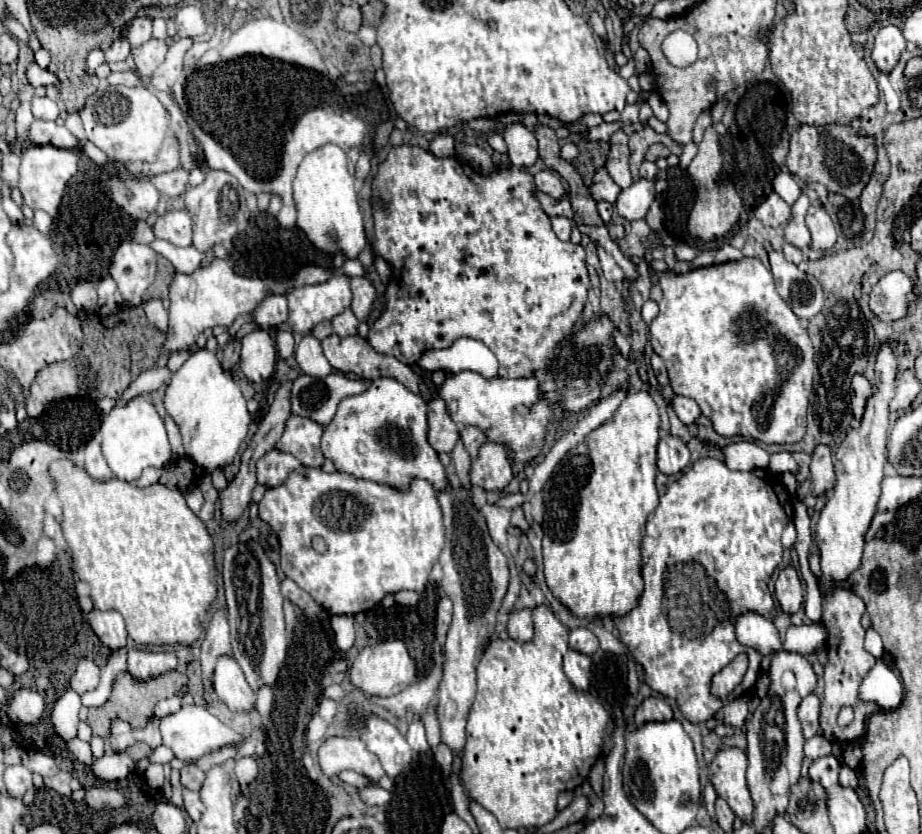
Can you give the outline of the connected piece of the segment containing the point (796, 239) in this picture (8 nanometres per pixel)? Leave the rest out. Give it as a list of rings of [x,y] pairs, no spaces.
[[[803,193],[795,205],[791,207],[791,219],[785,225],[785,241],[799,247],[799,249],[807,249],[811,245],[811,235],[809,229],[805,225],[805,213],[809,209],[809,199]]]

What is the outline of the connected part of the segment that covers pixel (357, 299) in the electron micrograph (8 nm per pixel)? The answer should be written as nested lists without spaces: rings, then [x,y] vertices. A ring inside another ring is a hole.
[[[353,277],[351,279],[351,293],[353,293],[353,301],[351,301],[353,313],[361,321],[367,321],[367,315],[371,311],[373,301],[375,301],[375,287],[365,277]]]

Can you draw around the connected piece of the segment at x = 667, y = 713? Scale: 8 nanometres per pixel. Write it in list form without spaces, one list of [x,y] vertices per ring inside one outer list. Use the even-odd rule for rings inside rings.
[[[649,697],[645,699],[639,709],[635,711],[635,719],[633,719],[633,727],[641,727],[641,723],[649,723],[649,719],[673,719],[673,711],[669,707],[669,703]]]

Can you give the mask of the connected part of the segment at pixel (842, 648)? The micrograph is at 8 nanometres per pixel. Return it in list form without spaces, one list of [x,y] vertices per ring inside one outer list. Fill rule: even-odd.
[[[835,589],[831,595],[823,599],[823,623],[829,631],[827,635],[827,665],[823,673],[825,681],[825,695],[821,703],[821,733],[829,741],[855,741],[865,733],[865,721],[869,715],[877,713],[879,707],[875,703],[865,703],[859,699],[859,685],[865,679],[865,675],[873,669],[877,659],[865,651],[863,641],[865,641],[865,629],[861,625],[861,615],[865,613],[865,603],[861,597],[857,597],[851,591],[845,589]],[[839,639],[839,645],[837,645]],[[843,707],[853,707],[855,719],[847,727],[837,725],[837,715]]]

